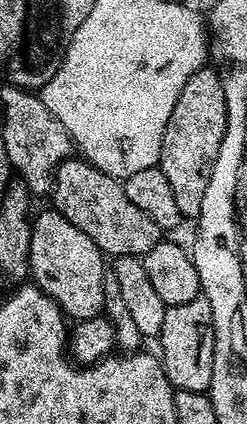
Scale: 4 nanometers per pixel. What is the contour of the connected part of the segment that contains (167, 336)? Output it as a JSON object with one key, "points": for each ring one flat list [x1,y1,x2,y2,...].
{"points":[[202,293,194,297,194,301,166,307,166,318,162,320,158,336,159,354,162,356,166,377,176,391,207,392,211,388,215,336,214,313,210,309,210,301]]}

